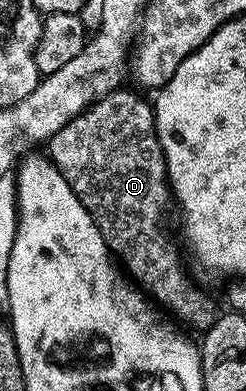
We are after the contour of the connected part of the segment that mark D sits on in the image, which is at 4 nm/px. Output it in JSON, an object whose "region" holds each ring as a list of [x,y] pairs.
{"region":[[[117,90],[108,93],[108,95],[103,96],[100,100],[97,100],[96,103],[87,108],[85,112],[78,114],[70,122],[66,122],[66,126],[62,126],[62,130],[58,130],[58,134],[54,134],[51,140],[47,141],[47,155],[50,157],[52,163],[58,166],[58,170],[66,178],[66,182],[70,182],[70,186],[74,190],[74,194],[78,194],[82,206],[86,206],[86,210],[94,218],[94,222],[98,226],[98,230],[102,234],[102,238],[106,242],[109,252],[111,252],[113,257],[118,261],[119,267],[123,269],[161,309],[167,310],[169,313],[172,311],[178,319],[185,320],[188,324],[193,324],[194,327],[200,328],[199,330],[207,330],[216,320],[218,309],[188,281],[188,272],[184,269],[183,258],[180,257],[181,245],[179,243],[176,245],[175,242],[168,237],[167,230],[164,229],[164,215],[168,212],[168,204],[170,208],[170,189],[168,187],[168,171],[166,170],[166,162],[164,161],[164,151],[156,137],[156,114],[153,105],[149,103],[149,101],[147,104],[147,102],[139,96],[139,94],[141,95],[139,91],[136,91],[137,93],[124,91],[125,90]]]}

